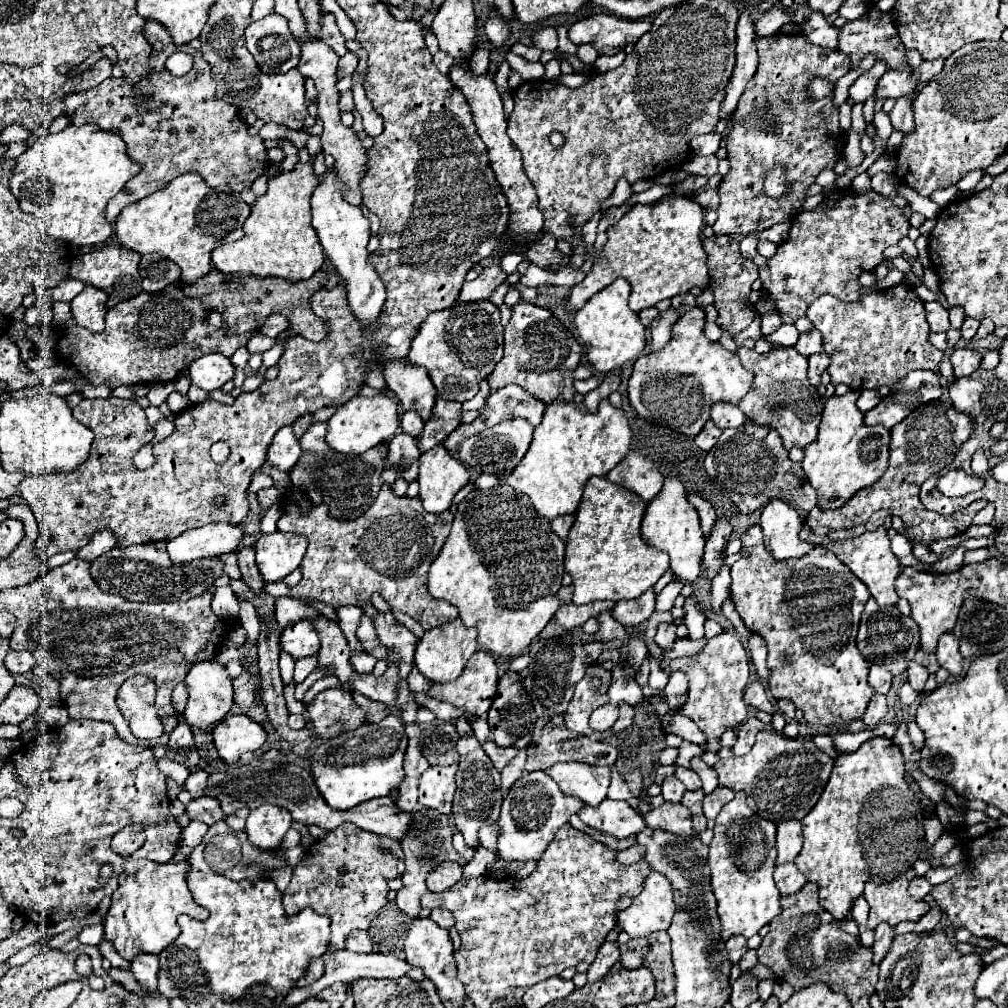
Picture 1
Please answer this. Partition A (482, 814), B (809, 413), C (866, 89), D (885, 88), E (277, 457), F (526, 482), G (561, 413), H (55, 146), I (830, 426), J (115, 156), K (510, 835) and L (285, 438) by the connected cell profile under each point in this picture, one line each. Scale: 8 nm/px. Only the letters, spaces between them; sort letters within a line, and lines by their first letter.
A
B
C
D
E L
F G
H J
I
K

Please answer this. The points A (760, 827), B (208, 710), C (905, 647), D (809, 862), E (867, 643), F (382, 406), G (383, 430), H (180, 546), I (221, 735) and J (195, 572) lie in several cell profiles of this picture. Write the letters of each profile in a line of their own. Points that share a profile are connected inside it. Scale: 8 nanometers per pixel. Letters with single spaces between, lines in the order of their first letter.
A
B
C E
D
F G
H
I
J

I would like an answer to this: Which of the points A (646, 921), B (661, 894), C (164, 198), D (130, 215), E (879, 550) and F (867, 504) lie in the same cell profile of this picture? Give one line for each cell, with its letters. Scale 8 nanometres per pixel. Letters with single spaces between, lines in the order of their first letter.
A B
C D
E
F

